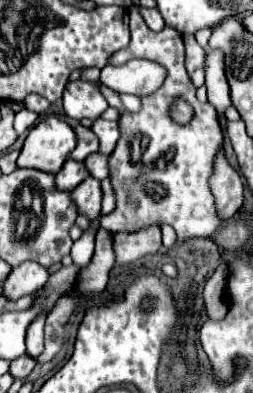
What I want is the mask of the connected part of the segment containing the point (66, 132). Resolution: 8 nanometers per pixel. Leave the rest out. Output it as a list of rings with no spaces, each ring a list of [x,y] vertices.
[[[49,115],[29,131],[21,155],[17,159],[17,167],[39,169],[55,175],[73,149],[73,129],[65,121]]]

